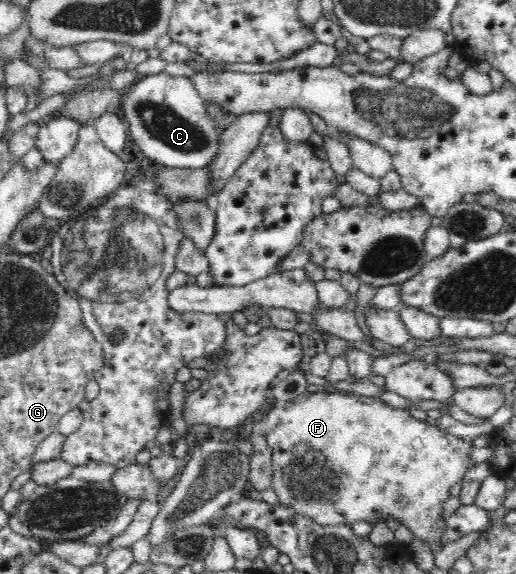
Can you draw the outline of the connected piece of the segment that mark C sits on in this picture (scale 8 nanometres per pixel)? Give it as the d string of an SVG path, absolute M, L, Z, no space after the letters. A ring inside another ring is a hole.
M162 71L140 77L140 80L124 94L121 117L126 119L128 135L140 150L155 164L170 168L206 168L215 159L222 131L217 130L216 121L208 115L206 102L196 92L192 79L186 76L172 76Z

